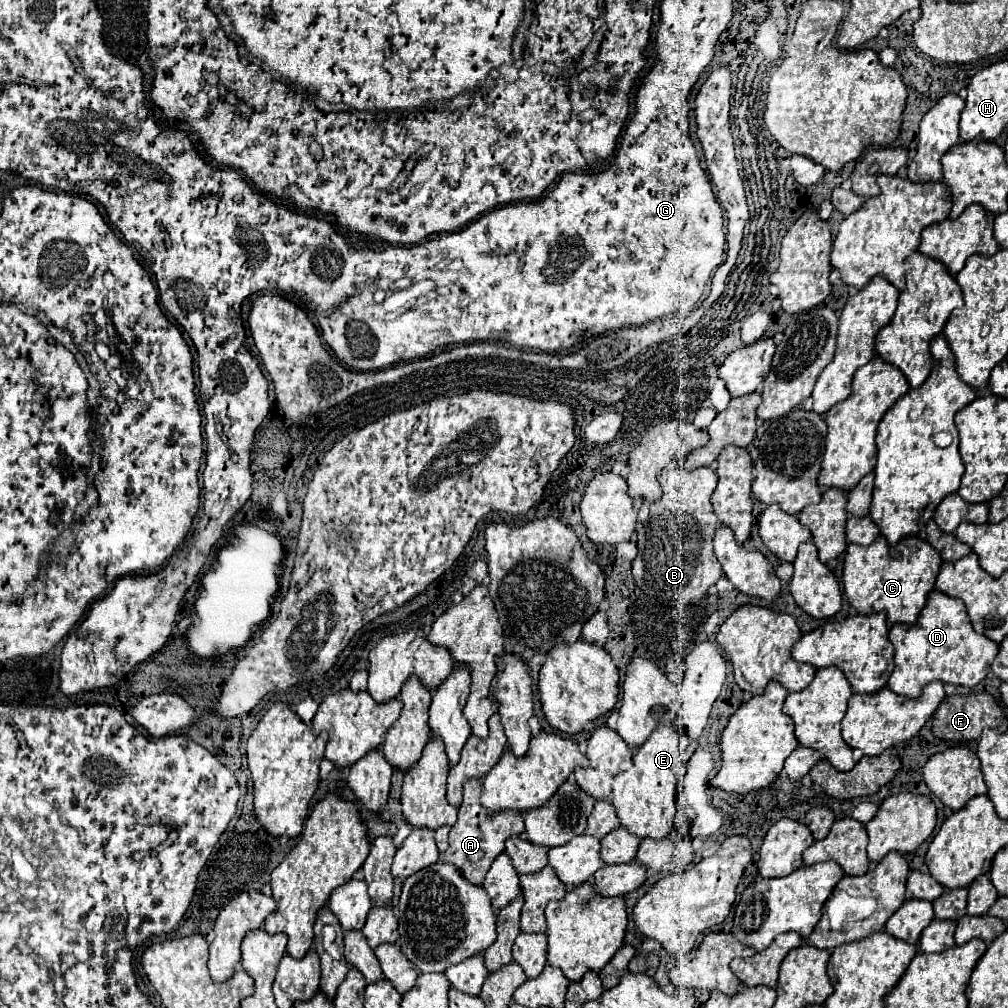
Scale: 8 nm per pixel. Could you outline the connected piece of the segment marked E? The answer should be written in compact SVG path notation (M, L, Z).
M662 724L650 738L636 750L634 766L626 774L618 776L612 792L612 806L620 818L620 826L638 838L662 840L674 828L674 816L678 812L676 796L684 778L684 766L694 754L698 744L682 734L674 724Z

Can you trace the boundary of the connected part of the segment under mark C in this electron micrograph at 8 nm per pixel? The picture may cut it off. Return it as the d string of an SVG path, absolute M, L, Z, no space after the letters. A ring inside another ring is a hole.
M878 536L872 546L848 546L844 562L844 592L850 606L864 616L884 612L890 624L916 624L928 594L934 590L934 578L942 566L938 552L920 538L904 538L894 546L896 558L886 538Z

